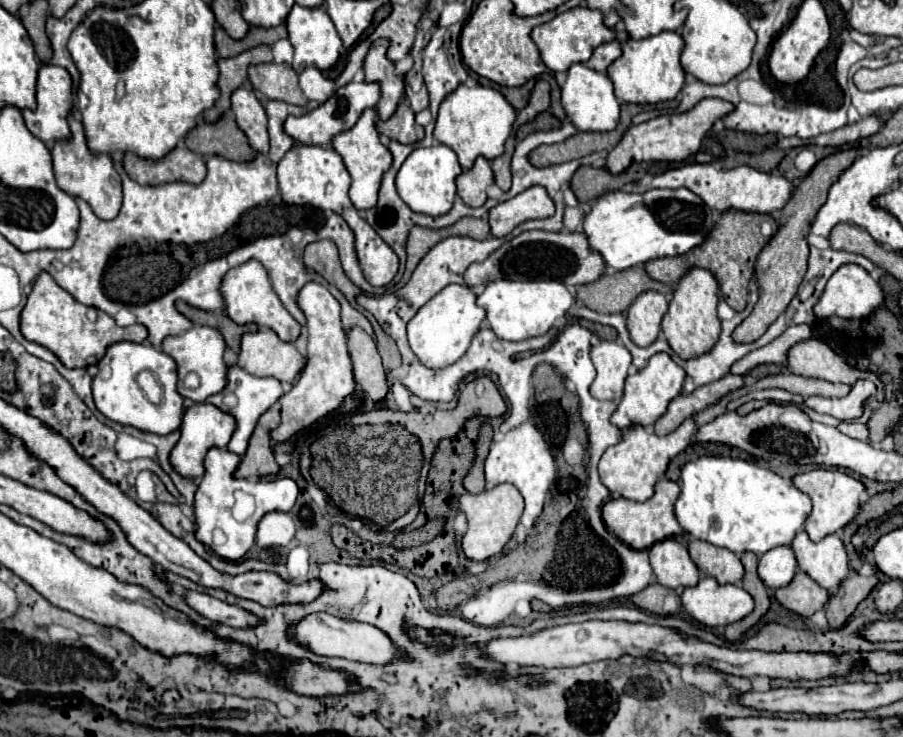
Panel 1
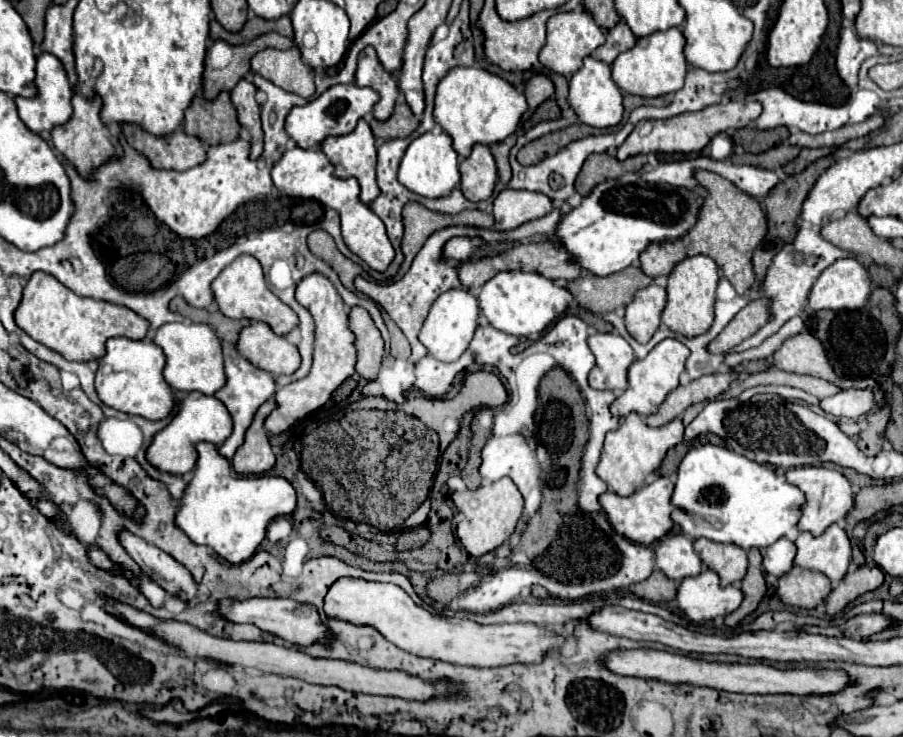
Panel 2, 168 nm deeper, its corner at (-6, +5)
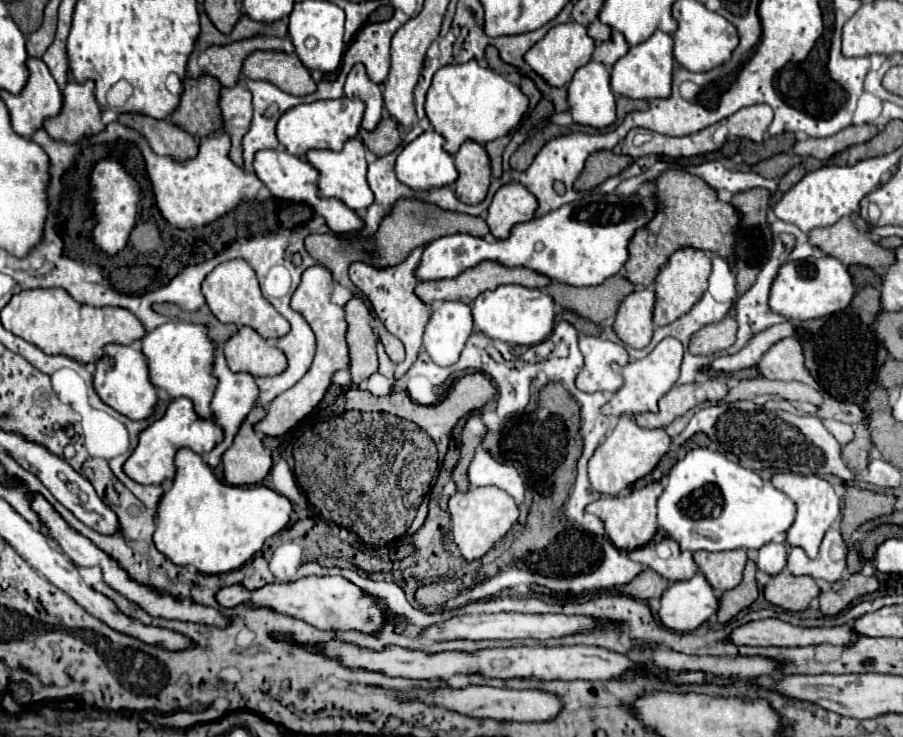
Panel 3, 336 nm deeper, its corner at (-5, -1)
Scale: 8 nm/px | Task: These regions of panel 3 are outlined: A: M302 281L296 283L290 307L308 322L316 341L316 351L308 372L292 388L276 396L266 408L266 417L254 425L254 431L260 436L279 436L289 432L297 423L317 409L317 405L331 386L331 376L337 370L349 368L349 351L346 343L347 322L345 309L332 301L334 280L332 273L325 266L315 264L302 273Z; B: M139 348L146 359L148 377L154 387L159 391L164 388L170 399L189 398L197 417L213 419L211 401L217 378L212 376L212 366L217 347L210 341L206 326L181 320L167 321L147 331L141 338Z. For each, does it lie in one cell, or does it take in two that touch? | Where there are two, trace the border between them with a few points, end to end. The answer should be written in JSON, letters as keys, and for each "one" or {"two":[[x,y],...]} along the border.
{"A":"one","B":"one"}

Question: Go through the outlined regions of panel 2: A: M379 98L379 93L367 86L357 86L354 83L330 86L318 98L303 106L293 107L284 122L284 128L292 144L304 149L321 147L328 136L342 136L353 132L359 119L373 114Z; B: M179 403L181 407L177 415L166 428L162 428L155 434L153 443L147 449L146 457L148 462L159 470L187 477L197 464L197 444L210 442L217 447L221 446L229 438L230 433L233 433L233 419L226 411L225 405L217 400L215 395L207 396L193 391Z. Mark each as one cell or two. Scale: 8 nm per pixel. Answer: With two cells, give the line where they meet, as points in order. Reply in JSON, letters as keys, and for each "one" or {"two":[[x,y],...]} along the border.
{"A":"one","B":"one"}

